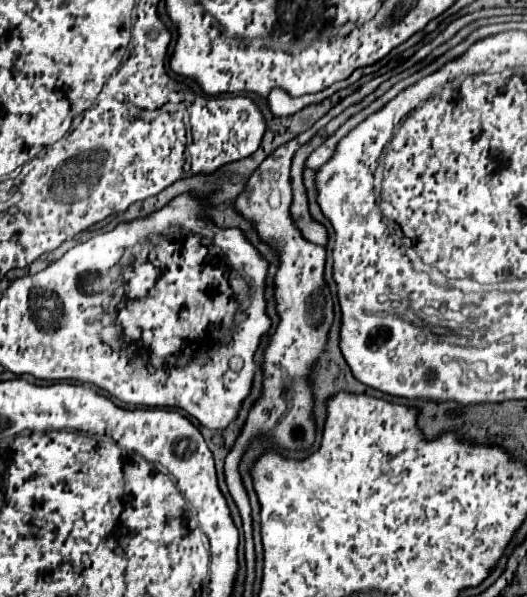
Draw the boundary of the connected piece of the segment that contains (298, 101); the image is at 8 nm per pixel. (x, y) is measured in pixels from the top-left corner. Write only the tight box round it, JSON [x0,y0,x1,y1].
[267,86,337,116]

